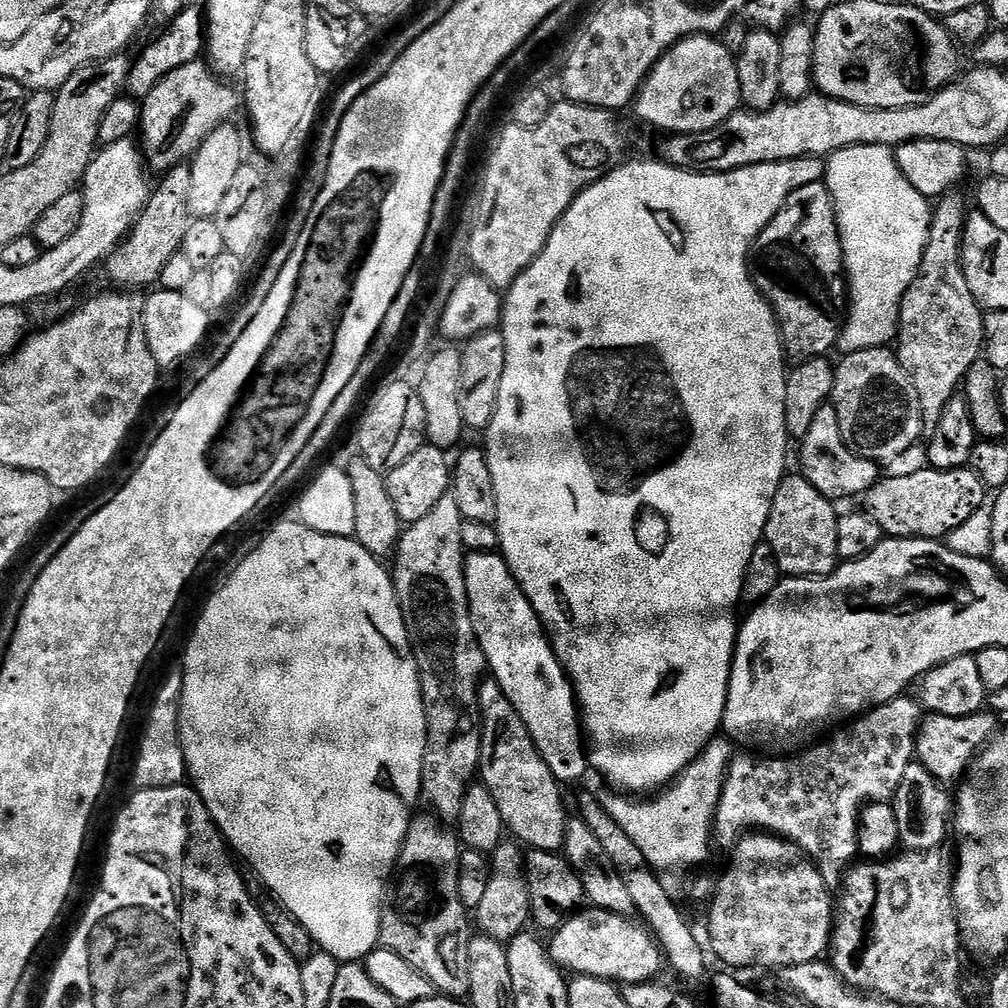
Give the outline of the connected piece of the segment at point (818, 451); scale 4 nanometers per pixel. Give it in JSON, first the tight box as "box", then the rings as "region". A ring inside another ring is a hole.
{"box":[799,403,882,502],"region":[[[831,403],[822,406],[818,415],[814,417],[814,423],[810,430],[806,430],[803,440],[799,441],[800,468],[799,475],[805,476],[823,496],[833,502],[840,502],[843,496],[863,497],[882,478],[881,465],[875,460],[867,460],[856,456],[844,446],[840,427],[834,423],[834,413]]]}

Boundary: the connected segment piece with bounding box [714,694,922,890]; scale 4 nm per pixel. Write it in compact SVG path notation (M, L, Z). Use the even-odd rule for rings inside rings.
M895 696L890 702L877 704L869 712L855 717L839 730L833 731L827 738L805 747L799 754L785 755L788 756L785 760L760 760L756 764L752 757L755 755L733 755L728 772L724 775L724 785L716 807L715 843L719 847L721 844L725 850L731 849L741 836L753 830L781 836L795 844L801 853L815 864L824 879L825 888L839 889L844 873L852 867L858 856L856 829L860 809L873 802L891 801L902 782L902 774L906 774L906 766L914 763L916 731L922 719L922 708L915 699L912 701L910 696Z

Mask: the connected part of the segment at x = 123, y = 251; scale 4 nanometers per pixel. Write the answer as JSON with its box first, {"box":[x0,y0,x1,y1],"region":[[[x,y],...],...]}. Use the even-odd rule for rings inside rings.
{"box":[108,162,190,290],"region":[[[184,162],[176,164],[169,172],[163,173],[161,180],[164,181],[157,188],[155,185],[131,232],[108,255],[108,276],[116,283],[113,285],[117,289],[141,290],[140,288],[146,287],[147,284],[155,285],[166,262],[170,262],[170,258],[174,258],[174,254],[180,251],[182,238],[186,238],[186,230],[190,223],[190,167]]]}

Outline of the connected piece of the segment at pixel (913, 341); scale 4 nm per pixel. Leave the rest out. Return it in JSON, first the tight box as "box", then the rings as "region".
{"box":[896,194,985,430],"region":[[[957,194],[939,197],[932,209],[932,229],[922,254],[920,272],[900,304],[900,327],[896,329],[896,361],[910,378],[918,394],[918,406],[925,429],[932,430],[946,404],[962,388],[970,366],[984,350],[985,309],[970,294],[966,274],[960,264],[960,238],[966,207]]]}

